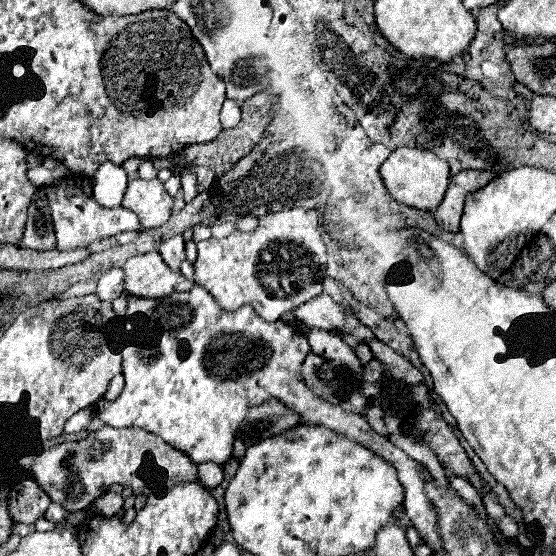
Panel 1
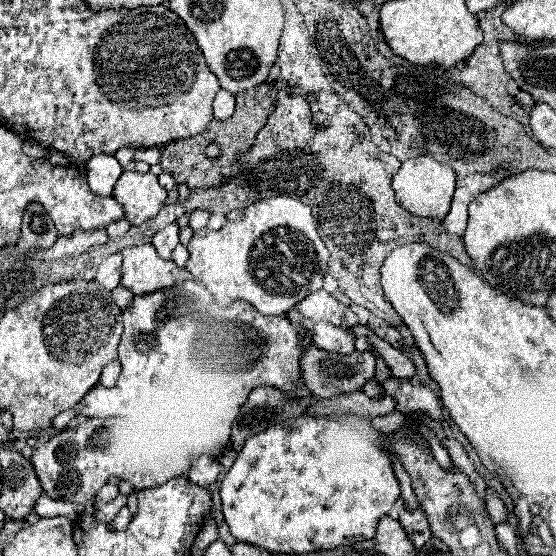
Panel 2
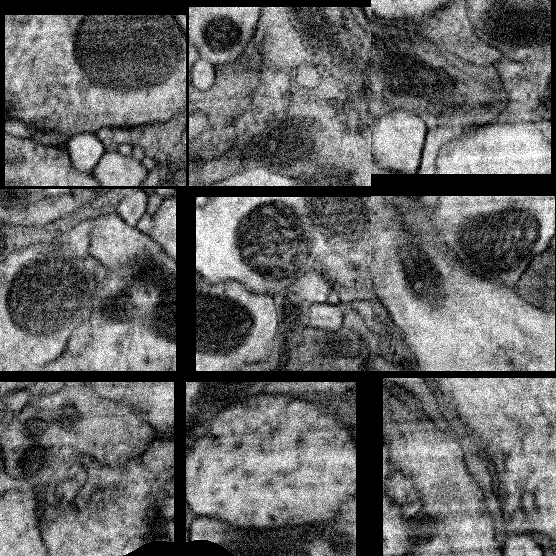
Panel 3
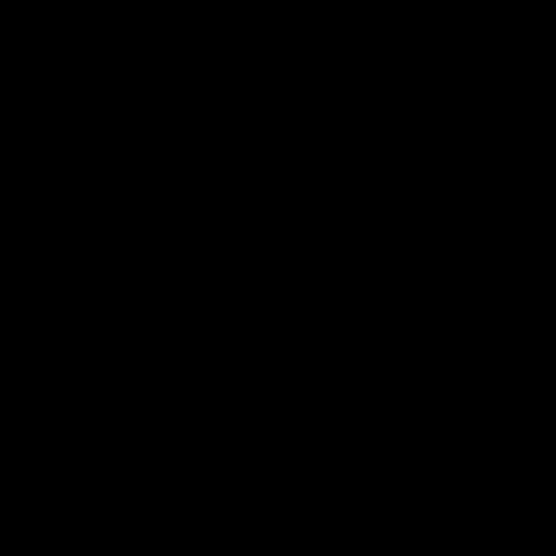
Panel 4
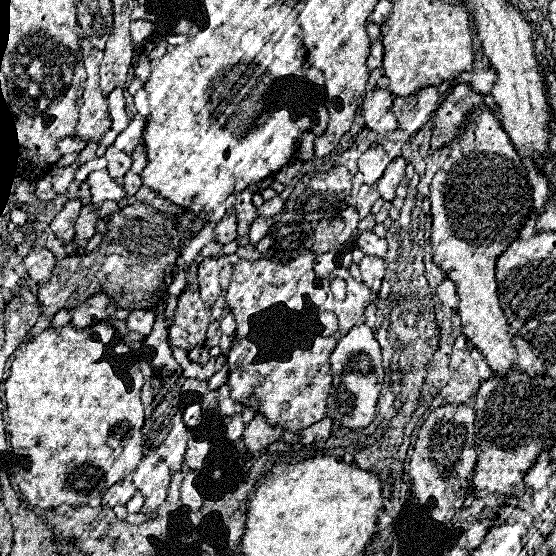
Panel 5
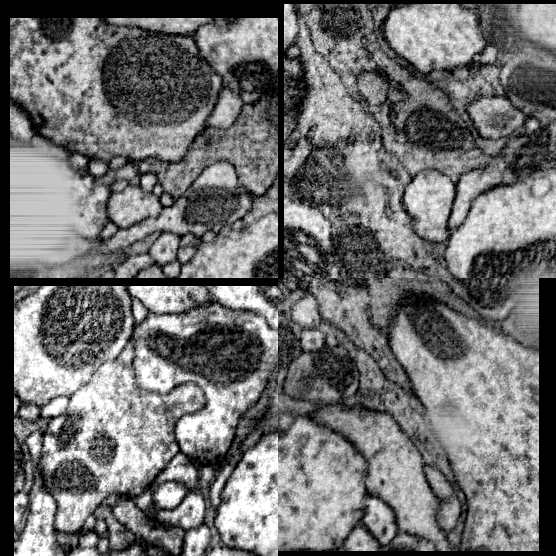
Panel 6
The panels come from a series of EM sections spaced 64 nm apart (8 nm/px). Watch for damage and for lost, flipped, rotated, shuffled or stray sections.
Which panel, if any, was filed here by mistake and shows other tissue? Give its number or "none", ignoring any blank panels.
5

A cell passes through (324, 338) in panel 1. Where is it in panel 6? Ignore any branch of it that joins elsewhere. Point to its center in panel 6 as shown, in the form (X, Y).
(312, 340)

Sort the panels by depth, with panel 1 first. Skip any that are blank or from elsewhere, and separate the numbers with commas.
1, 2, 3, 6

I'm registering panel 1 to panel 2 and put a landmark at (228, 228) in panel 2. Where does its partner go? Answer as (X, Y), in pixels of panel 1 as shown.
(235, 237)

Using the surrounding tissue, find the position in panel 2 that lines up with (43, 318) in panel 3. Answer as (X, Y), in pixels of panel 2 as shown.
(77, 350)

